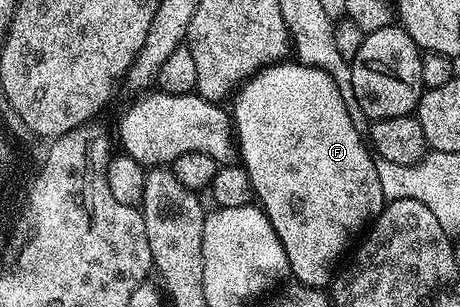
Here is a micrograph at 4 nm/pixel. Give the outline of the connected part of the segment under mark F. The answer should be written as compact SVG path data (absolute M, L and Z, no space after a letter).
M281 62L272 64L268 68L261 68L244 81L231 97L230 121L234 129L234 144L238 149L239 163L248 172L255 199L258 201L259 207L263 208L264 213L270 218L270 222L282 242L288 259L291 279L296 279L293 281L305 288L324 290L329 287L334 276L334 271L332 272L332 268L328 264L334 263L343 254L344 247L351 242L352 236L359 237L371 225L372 221L380 215L380 211L384 209L386 201L382 194L382 186L378 182L377 161L374 159L361 129L356 128L354 122L350 122L350 114L346 114L346 105L342 103L342 94L338 94L338 86L334 86L334 78L330 78L330 74L326 74L322 70L299 62L288 63Z

